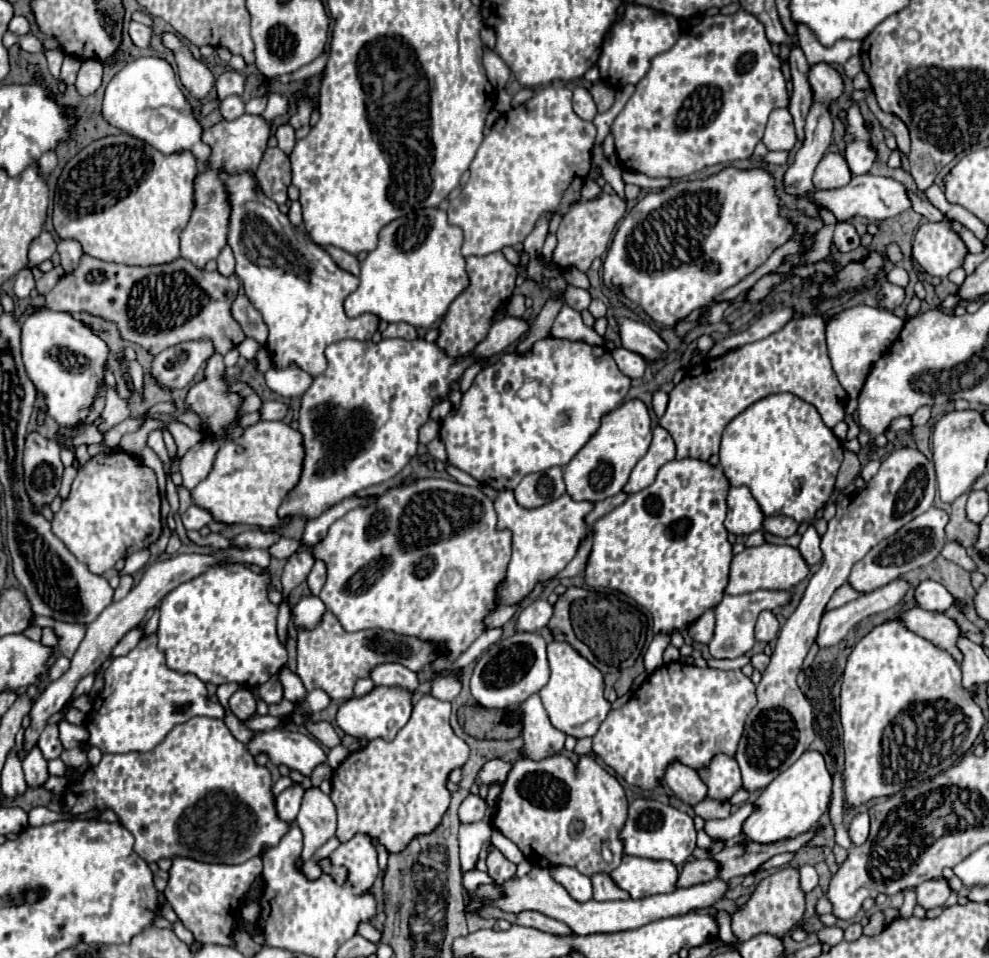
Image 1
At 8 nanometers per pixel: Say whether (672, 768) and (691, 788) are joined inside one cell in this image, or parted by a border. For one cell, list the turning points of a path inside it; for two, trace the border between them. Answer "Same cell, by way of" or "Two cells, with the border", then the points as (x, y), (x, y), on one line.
Same cell, by way of (683, 775)

